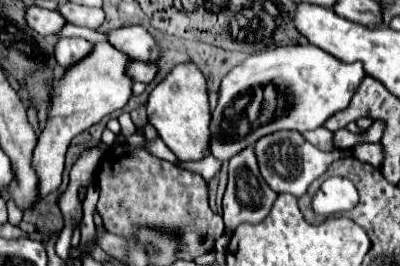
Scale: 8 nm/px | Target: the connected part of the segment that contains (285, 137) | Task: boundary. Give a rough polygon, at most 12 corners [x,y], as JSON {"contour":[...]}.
{"contour":[[297,131],[255,143],[259,169],[275,193],[305,195],[341,157]]}

